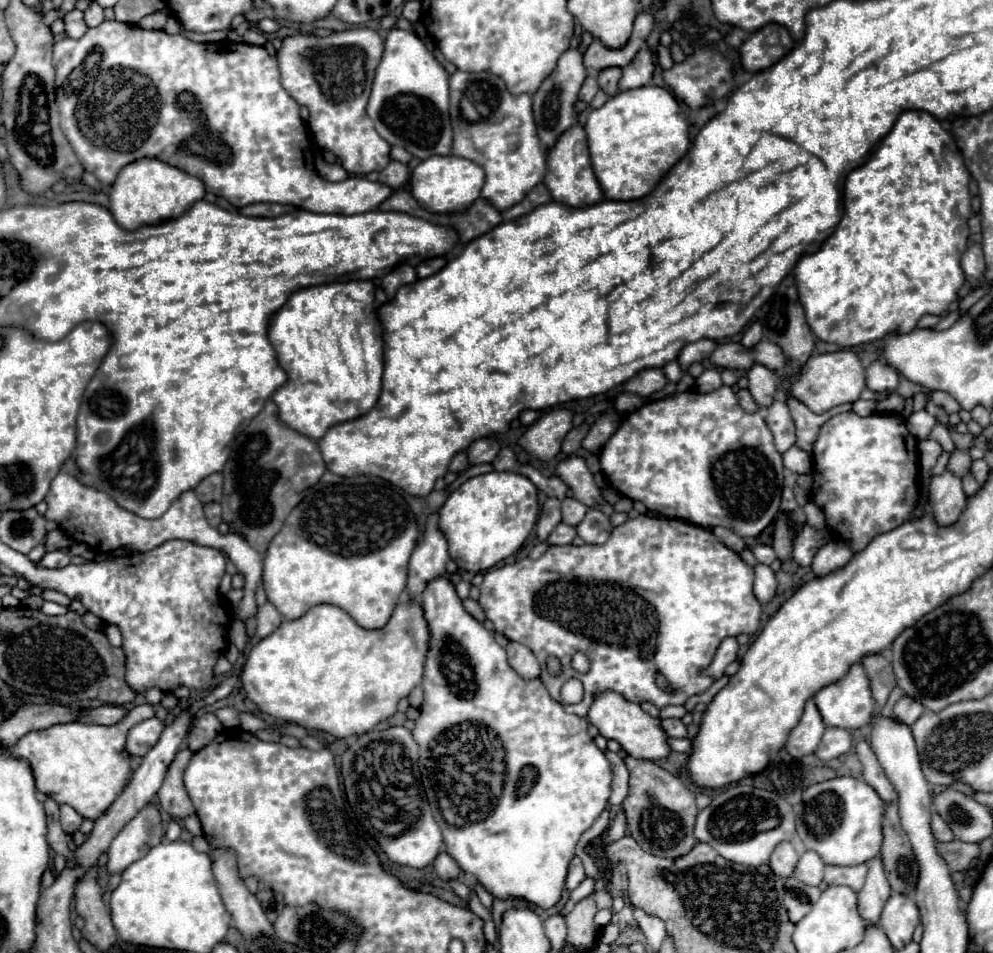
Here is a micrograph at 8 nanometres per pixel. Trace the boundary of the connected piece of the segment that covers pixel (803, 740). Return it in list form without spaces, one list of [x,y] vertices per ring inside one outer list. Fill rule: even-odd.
[[[807,700],[799,724],[793,728],[793,732],[789,732],[785,750],[793,758],[803,758],[807,754],[813,754],[823,732],[825,732],[825,724],[821,720],[821,714],[813,704],[813,700]]]

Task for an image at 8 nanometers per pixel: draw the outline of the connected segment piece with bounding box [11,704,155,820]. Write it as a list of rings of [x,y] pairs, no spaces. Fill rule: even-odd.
[[[143,704],[131,708],[125,720],[113,726],[69,722],[55,724],[45,730],[33,730],[27,732],[15,746],[11,746],[11,756],[29,762],[39,792],[51,798],[55,796],[59,804],[69,804],[83,818],[95,820],[113,804],[119,792],[127,786],[131,756],[127,756],[123,746],[129,728],[153,716],[155,708],[151,704]]]

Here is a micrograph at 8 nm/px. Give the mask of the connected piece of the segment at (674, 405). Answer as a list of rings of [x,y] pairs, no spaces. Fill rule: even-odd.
[[[729,386],[709,394],[687,390],[637,408],[605,442],[599,458],[601,472],[619,494],[643,502],[647,510],[659,516],[679,518],[701,528],[723,526],[739,536],[757,536],[771,524],[781,504],[781,454],[773,446],[773,436],[761,412],[745,412]]]

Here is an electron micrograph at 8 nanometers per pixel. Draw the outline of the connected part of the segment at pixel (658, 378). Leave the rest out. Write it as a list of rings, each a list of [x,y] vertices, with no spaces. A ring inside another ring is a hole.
[[[647,368],[635,374],[631,380],[623,384],[625,394],[641,394],[641,396],[651,396],[657,390],[661,390],[667,384],[667,378],[661,368]]]

